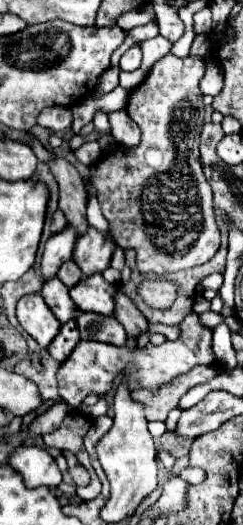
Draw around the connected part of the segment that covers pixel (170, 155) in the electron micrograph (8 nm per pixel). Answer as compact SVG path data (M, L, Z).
M169 53L159 59L145 81L131 91L127 103L129 117L143 131L141 145L135 149L117 145L113 153L91 165L91 183L97 187L97 199L109 221L109 233L121 249L133 249L137 253L137 267L143 273L165 275L203 265L213 259L221 245L221 233L213 211L213 193L199 163L199 133L205 115L199 89L203 75L203 57L179 59Z

